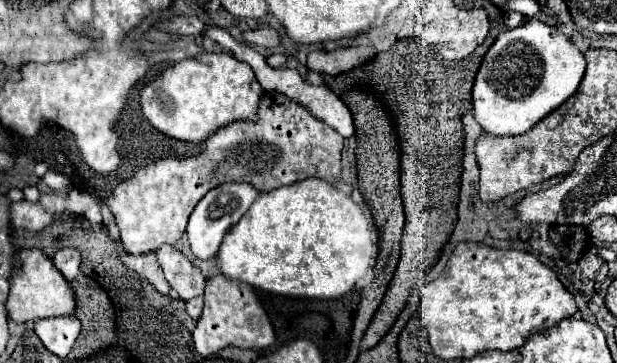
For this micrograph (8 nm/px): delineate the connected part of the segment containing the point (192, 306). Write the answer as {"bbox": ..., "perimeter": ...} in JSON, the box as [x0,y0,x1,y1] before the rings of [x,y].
{"bbox":[186,296,203,320],"perimeter":[[[198,296],[186,302],[186,312],[191,316],[194,320],[198,320],[203,311],[203,296]]]}

